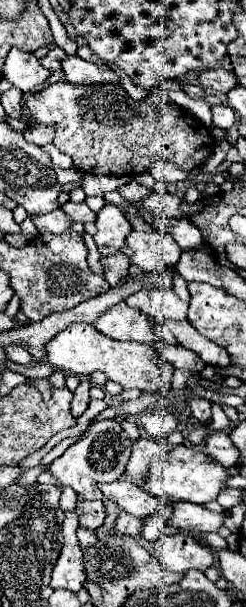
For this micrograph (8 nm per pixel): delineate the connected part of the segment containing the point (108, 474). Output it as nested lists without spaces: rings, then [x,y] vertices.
[[[114,419],[94,421],[86,431],[84,439],[70,445],[62,457],[48,465],[48,471],[60,481],[60,485],[72,487],[84,499],[102,499],[104,495],[98,489],[98,483],[110,483],[122,477],[126,463],[130,459],[130,449],[132,441],[126,437],[120,423],[116,423]]]

